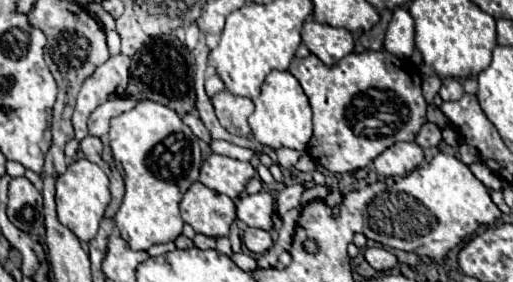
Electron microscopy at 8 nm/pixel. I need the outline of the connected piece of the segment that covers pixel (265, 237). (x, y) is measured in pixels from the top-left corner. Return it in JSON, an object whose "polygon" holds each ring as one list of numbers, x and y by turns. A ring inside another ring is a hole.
{"polygon":[[247,227,243,231,243,243,251,253,265,253,273,245,273,239,271,239,269,231]]}

